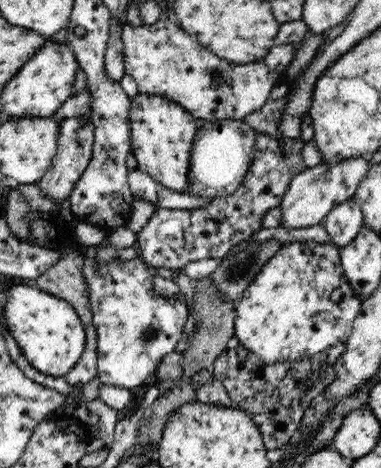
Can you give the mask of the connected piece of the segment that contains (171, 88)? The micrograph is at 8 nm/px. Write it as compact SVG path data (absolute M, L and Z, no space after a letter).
M161 18L157 23L123 28L125 73L132 75L140 94L162 96L180 104L195 119L242 120L258 111L270 100L270 91L284 81L287 65L294 59L297 45L281 44L269 49L263 60L244 65L218 57L200 45L196 36L186 33L179 25Z

